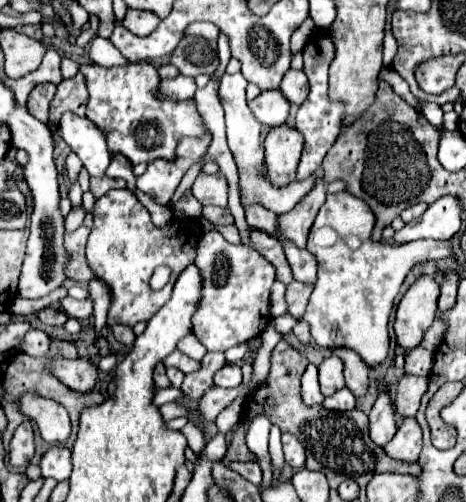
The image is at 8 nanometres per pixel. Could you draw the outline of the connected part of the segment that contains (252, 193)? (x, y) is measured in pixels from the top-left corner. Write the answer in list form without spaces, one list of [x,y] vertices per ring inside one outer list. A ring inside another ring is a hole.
[[[238,72],[238,74],[226,74],[222,76],[220,82],[220,102],[224,106],[226,112],[226,130],[228,130],[228,146],[234,154],[234,160],[238,164],[238,186],[240,186],[240,202],[244,208],[248,206],[264,206],[274,214],[284,214],[290,212],[300,198],[304,198],[316,184],[316,180],[320,178],[322,170],[316,170],[312,176],[308,176],[306,180],[294,182],[294,186],[286,186],[286,188],[272,188],[272,184],[266,180],[264,176],[264,146],[260,144],[260,122],[256,122],[254,114],[248,108],[246,102],[246,78]]]

